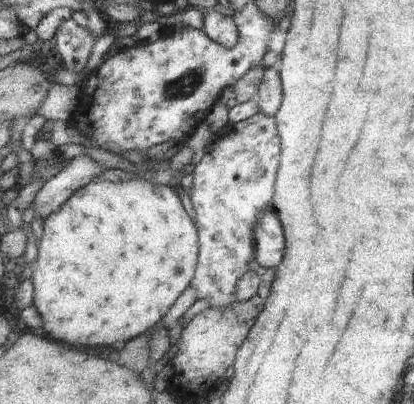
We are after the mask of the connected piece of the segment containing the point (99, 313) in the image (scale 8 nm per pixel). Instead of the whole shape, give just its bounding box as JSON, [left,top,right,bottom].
[34,175,200,348]

